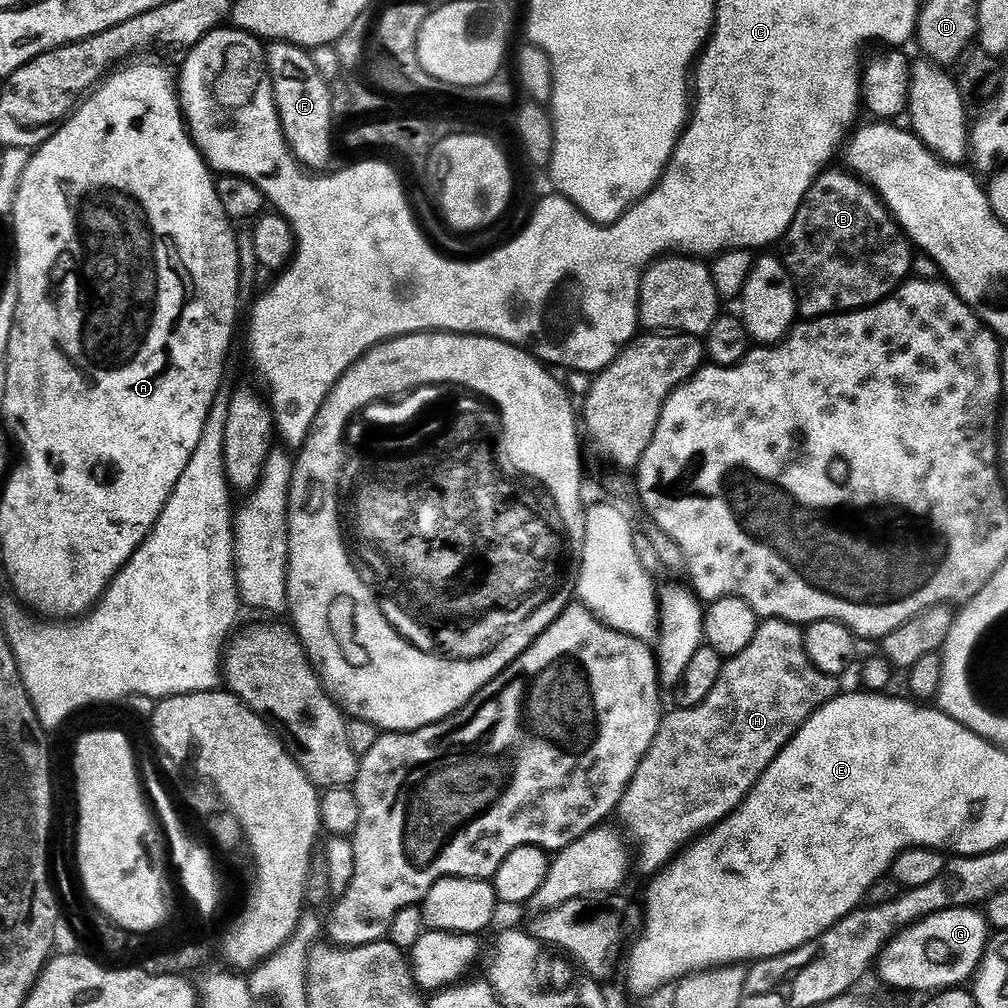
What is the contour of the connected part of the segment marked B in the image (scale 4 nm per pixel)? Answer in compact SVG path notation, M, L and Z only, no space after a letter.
M825 170L816 177L782 241L784 267L798 289L798 312L804 318L855 312L857 308L877 304L909 279L908 271L912 268L913 245L892 213L884 207L884 201L859 179L843 171L832 171Z

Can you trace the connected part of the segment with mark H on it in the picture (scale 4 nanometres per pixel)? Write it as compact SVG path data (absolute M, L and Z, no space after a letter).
M765 619L759 625L754 634L754 638L750 642L750 646L746 646L746 650L742 650L736 656L729 656L725 659L724 668L720 672L718 682L714 686L714 690L710 690L710 694L697 708L677 707L677 712L672 712L663 717L660 721L660 729L654 738L654 742L650 746L650 750L642 758L642 762L638 766L638 770L634 774L634 778L628 783L628 788L624 792L624 796L620 799L618 809L618 817L624 823L624 828L630 835L636 839L636 856L634 852L634 864L641 868L648 875L648 878L655 877L657 873L668 867L685 848L689 847L705 830L711 829L720 823L721 820L731 816L733 812L739 808L741 802L748 797L752 787L759 782L762 774L772 765L785 746L796 737L796 731L809 720L810 717L818 711L823 704L829 704L835 696L841 695L841 681L834 676L822 674L822 670L818 670L814 666L814 662L810 662L810 658L806 654L806 646L804 645L803 631L797 625L791 624L788 620L769 620Z

